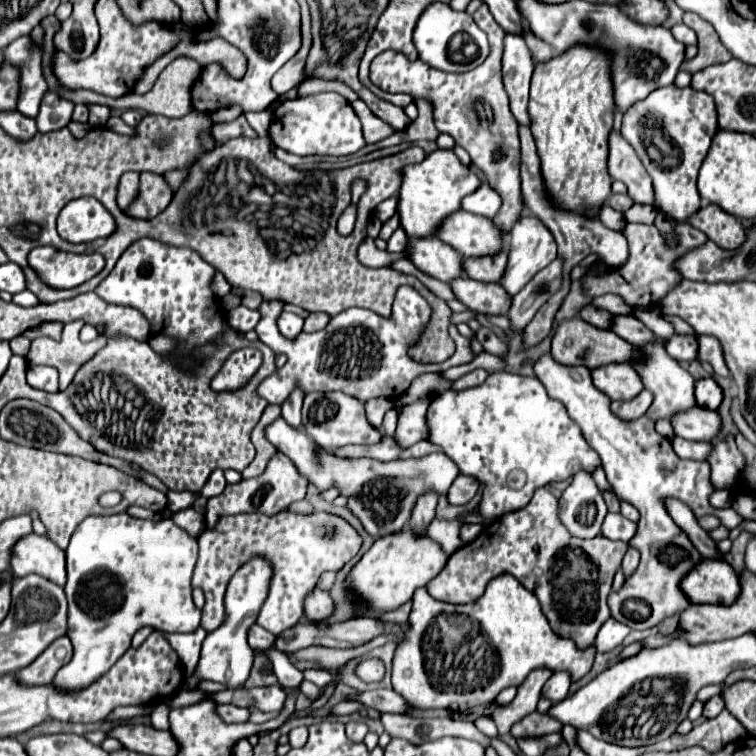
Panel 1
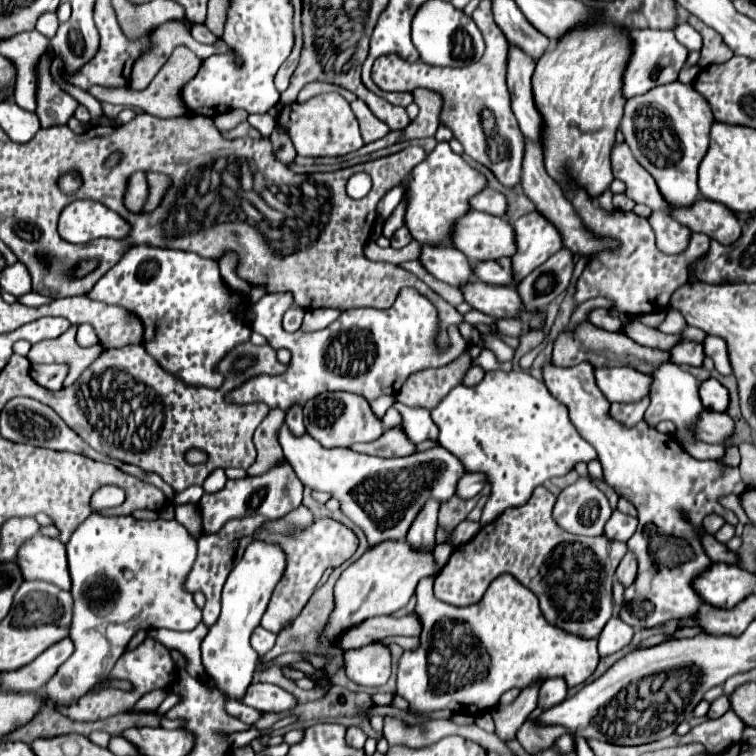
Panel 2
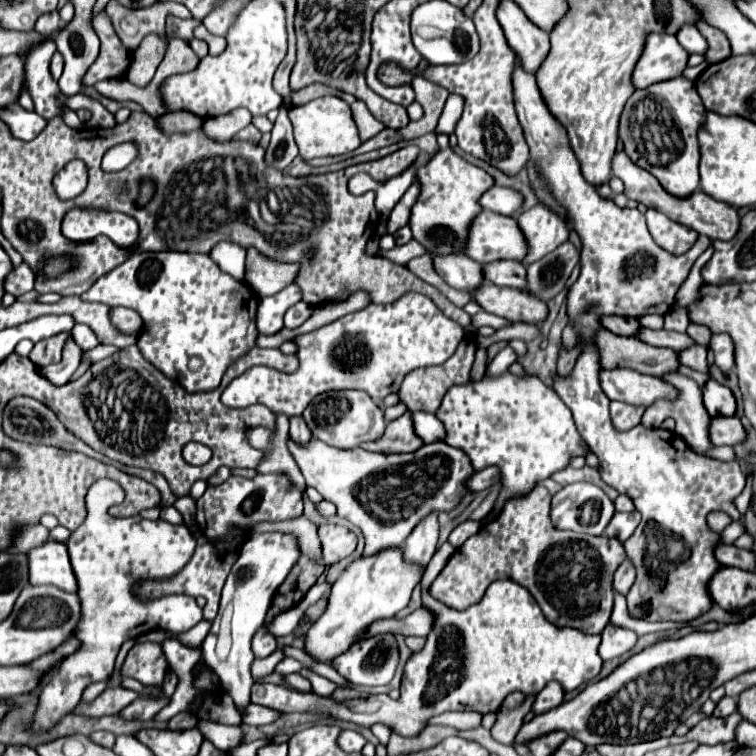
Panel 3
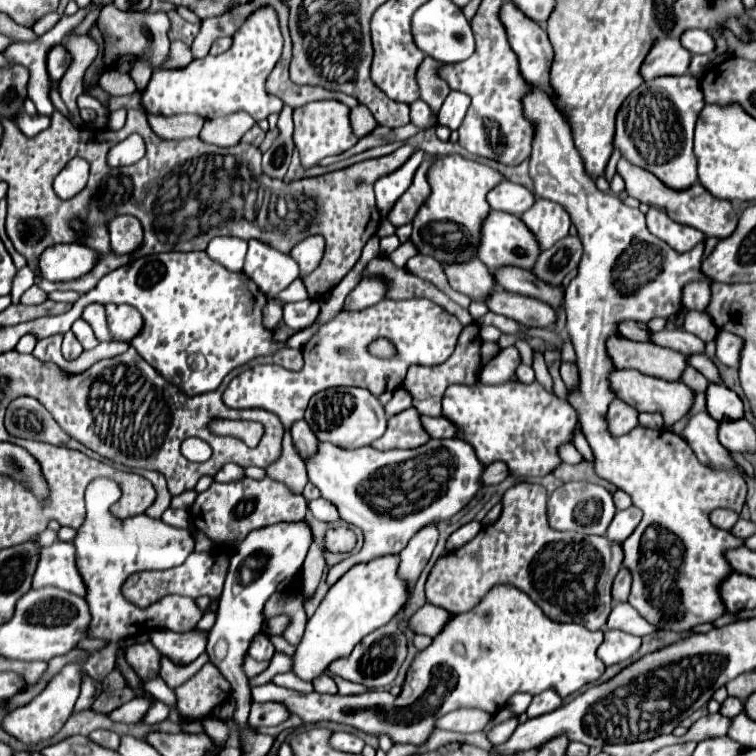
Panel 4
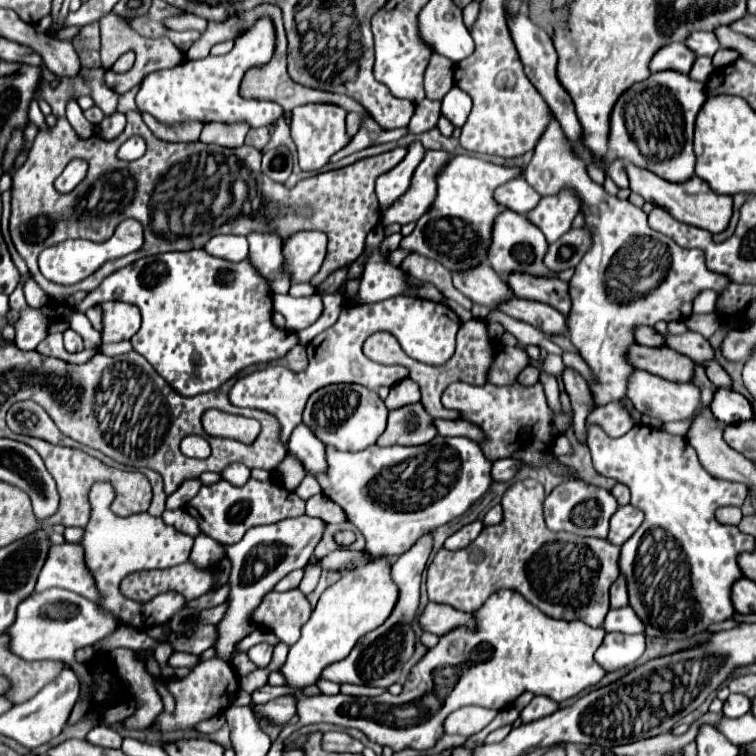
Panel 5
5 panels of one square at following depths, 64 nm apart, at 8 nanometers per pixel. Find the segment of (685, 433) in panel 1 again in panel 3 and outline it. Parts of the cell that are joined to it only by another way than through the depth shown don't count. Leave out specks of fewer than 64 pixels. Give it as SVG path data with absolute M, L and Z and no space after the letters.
M714 418L710 424L710 440L714 446L736 446L746 440L746 430L740 418Z

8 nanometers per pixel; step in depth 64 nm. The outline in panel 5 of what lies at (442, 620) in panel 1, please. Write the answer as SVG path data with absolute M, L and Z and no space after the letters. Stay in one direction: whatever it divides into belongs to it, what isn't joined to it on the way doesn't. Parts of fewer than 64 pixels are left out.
M498 590L492 598L486 600L486 606L474 612L478 628L476 632L470 632L466 628L452 630L440 638L440 642L428 650L428 654L416 664L416 668L428 668L428 672L416 672L416 678L408 678L404 684L402 694L392 696L392 694L380 694L374 698L356 698L356 696L304 696L300 690L286 688L286 686L262 686L260 690L252 692L252 702L254 704L264 704L270 702L282 694L296 694L298 696L298 716L300 716L300 726L304 724L318 724L318 722L328 722L336 724L342 728L356 728L368 736L368 740L388 746L394 752L404 750L404 748L414 748L414 750L430 750L438 738L444 734L444 720L450 712L462 708L462 706L484 706L484 708L496 708L502 710L510 702L514 702L522 692L534 692L536 696L546 696L554 702L564 702L582 690L596 686L604 678L604 670L600 664L594 660L596 648L602 644L606 632L604 628L592 628L586 626L584 622L572 620L556 620L548 618L542 614L536 606L526 602L522 594L514 590Z

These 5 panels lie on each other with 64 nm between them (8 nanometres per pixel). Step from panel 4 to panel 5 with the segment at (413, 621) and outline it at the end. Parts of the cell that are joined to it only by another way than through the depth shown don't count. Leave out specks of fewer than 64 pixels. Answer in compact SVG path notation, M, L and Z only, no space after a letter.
M428 602L428 606L420 614L420 626L426 632L434 632L442 636L458 626L466 626L468 630L474 630L476 622L474 622L474 614L470 612L454 610L452 606L446 606L446 604Z

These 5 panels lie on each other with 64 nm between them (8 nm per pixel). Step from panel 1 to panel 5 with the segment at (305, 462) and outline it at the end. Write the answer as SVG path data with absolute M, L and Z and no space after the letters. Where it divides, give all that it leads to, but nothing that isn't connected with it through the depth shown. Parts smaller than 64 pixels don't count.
M436 436L422 446L370 446L362 452L326 448L328 472L318 474L322 494L334 500L364 534L372 556L400 556L422 534L462 516L490 488L492 462L470 438Z

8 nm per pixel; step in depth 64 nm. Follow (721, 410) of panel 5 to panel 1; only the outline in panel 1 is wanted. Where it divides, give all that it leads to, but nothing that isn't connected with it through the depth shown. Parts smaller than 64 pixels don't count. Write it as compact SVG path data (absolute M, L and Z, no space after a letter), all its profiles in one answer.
M704 378L696 382L696 402L702 408L718 410L718 406L722 404L722 388L714 378Z

